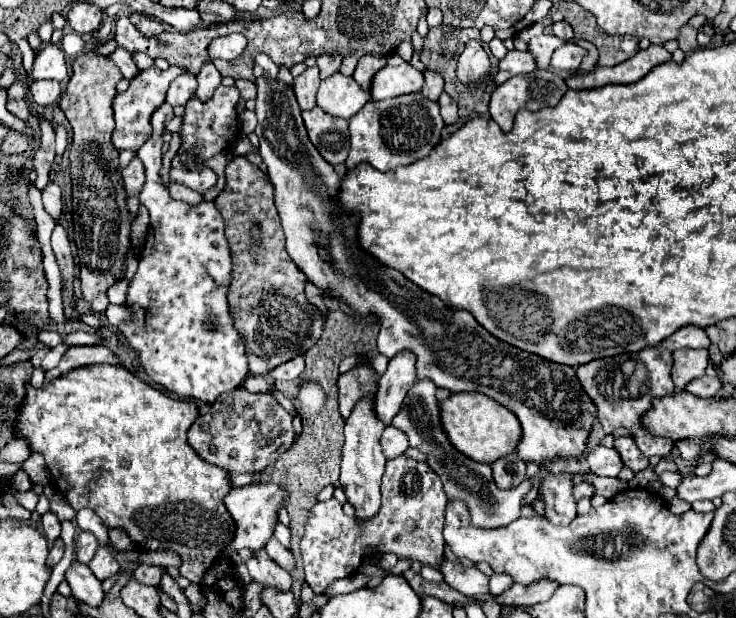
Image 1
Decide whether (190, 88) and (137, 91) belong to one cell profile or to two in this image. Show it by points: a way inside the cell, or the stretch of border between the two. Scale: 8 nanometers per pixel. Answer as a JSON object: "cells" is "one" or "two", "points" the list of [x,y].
{"cells":"two","points":[[165,101],[167,89],[170,87],[172,80],[174,80],[174,78],[177,78],[178,76],[181,76],[182,74],[185,74],[187,71]]}

